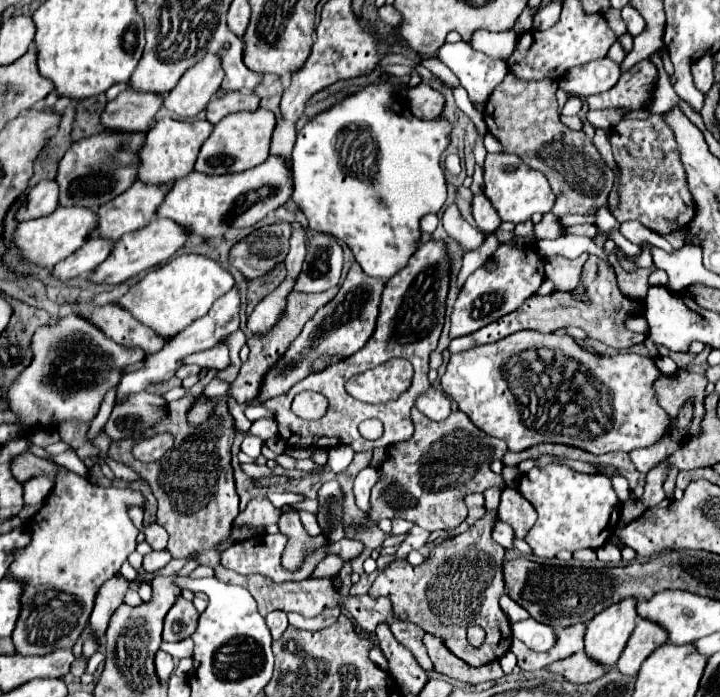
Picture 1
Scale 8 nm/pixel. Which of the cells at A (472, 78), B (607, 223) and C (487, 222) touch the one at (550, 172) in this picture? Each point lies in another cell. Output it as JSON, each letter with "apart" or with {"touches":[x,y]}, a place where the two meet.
{"A":{"touches":[495,88]},"B":{"touches":[599,207]},"C":"apart"}

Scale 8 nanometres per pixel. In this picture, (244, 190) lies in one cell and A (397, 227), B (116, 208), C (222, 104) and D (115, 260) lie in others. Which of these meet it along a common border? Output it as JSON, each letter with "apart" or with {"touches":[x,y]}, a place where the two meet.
{"A":{"touches":[292,183]},"B":{"touches":[161,201]},"C":"apart","D":{"touches":[175,222]}}

